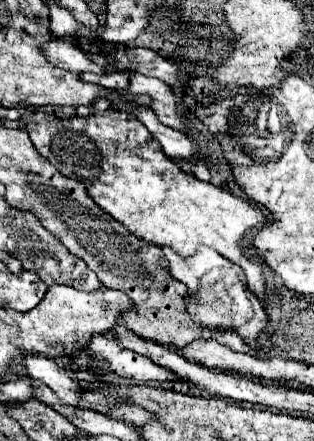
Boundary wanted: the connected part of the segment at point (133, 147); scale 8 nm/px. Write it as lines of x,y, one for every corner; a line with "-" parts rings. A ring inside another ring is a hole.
108,108
88,118
58,118
44,112
22,114
18,124
28,132
34,148
64,176
84,184
90,198
122,222
134,236
156,246
170,246
182,258
196,254
198,246
210,246
238,264
248,278
254,296
266,304
266,280
260,262
246,254
246,234
264,222
260,208
234,194
186,174
170,160
148,128
132,114

